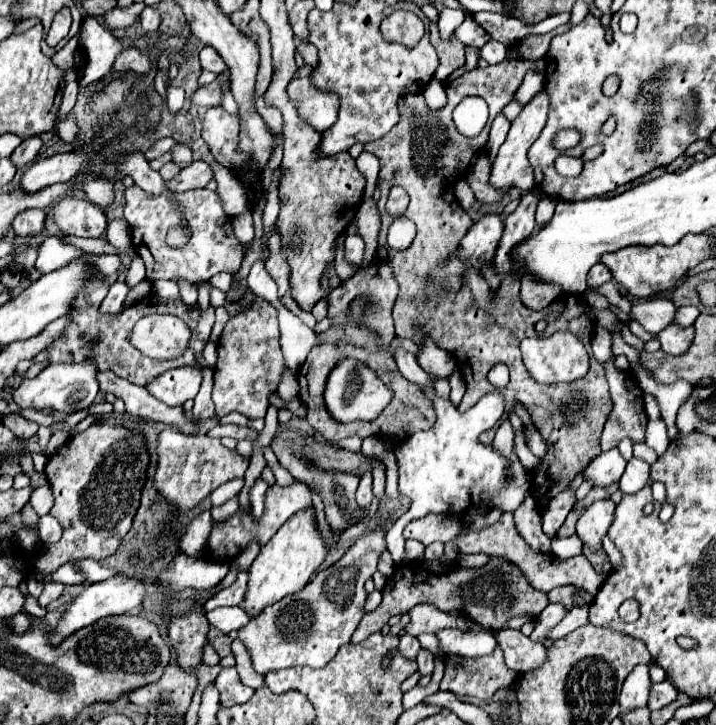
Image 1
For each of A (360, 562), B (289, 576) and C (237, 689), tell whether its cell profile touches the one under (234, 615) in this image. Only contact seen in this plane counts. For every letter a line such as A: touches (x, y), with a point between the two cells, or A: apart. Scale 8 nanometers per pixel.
A: touches (244, 624)
B: touches (245, 611)
C: apart

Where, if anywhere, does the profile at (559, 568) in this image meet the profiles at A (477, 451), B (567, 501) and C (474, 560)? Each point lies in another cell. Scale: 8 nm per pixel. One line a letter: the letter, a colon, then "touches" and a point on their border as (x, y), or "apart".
A: touches (476, 530)
B: apart
C: touches (475, 553)

